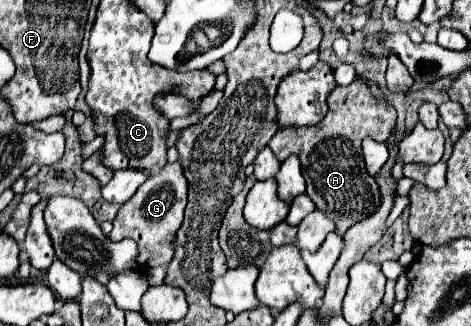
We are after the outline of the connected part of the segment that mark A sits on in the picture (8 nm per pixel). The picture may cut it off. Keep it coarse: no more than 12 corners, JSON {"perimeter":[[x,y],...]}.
{"perimeter":[[360,78],[314,126],[268,146],[302,160],[306,194],[344,234],[380,206],[362,140],[386,142],[394,106]]}

